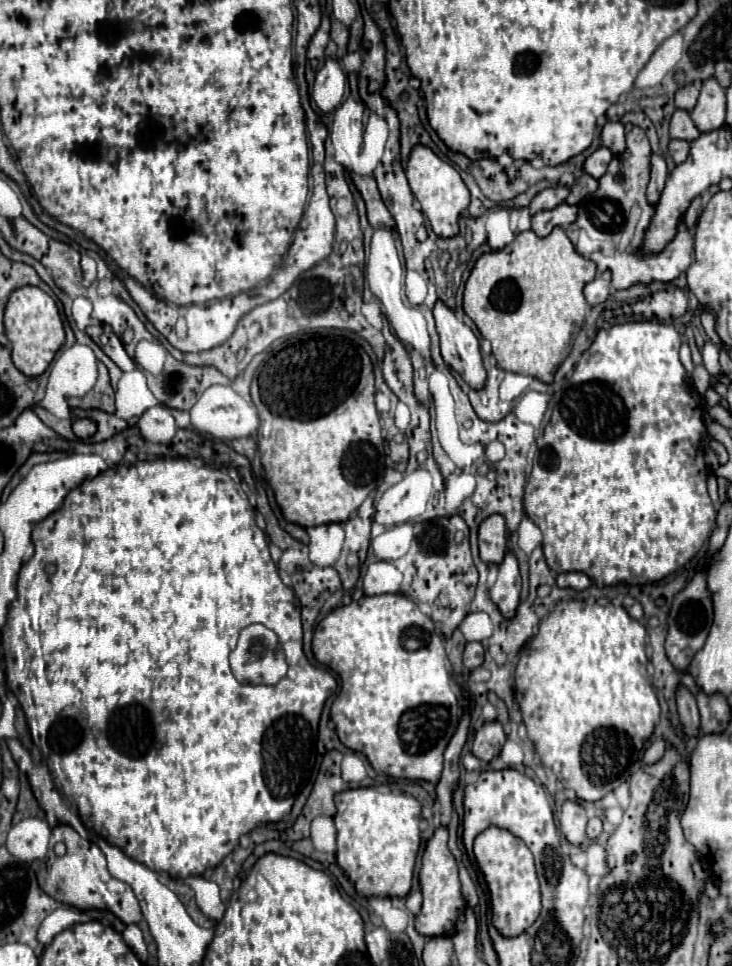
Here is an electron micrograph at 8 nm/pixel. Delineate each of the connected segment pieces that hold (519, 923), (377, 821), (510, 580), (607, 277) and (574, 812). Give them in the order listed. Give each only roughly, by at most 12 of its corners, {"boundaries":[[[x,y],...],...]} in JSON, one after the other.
{"boundaries":[[[487,828],[473,852],[503,936],[539,916],[531,850]],[[411,794],[334,797],[337,864],[361,896],[407,896]],[[513,552],[499,564],[489,592],[499,612],[513,618],[521,598],[521,574]],[[611,272],[599,274],[585,286],[591,306],[607,300]],[[565,802],[559,814],[563,836],[581,846],[587,814],[579,802]]]}

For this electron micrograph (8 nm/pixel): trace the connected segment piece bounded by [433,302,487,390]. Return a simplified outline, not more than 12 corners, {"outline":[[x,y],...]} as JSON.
{"outline":[[443,302],[435,304],[439,348],[475,390],[487,380],[479,340]]}

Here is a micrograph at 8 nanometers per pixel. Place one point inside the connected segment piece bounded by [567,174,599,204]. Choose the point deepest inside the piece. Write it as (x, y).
(585, 185)

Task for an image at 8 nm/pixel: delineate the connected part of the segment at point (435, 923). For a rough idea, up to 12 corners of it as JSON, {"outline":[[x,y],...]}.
{"outline":[[447,828],[427,842],[419,872],[419,934],[451,936],[465,912]]}

